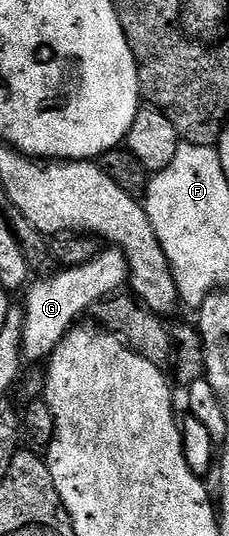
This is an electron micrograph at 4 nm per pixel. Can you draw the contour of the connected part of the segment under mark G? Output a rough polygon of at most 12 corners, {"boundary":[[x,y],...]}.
{"boundary":[[112,247],[34,280],[21,356],[41,363],[129,279]]}

